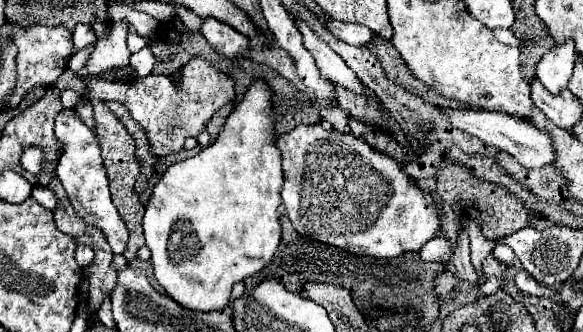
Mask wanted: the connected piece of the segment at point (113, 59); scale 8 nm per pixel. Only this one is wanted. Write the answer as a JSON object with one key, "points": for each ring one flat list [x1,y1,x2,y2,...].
{"points":[[122,19,122,21,112,23,108,35,96,37,94,49,92,49,84,69,80,69,82,71,80,77,100,75,100,73,104,73,108,69,128,65,128,59,130,59,130,51,126,47,128,27,130,27,130,23,126,19]]}

